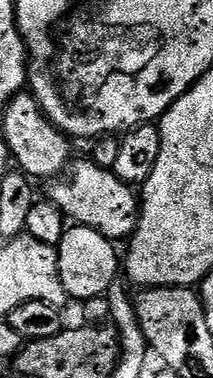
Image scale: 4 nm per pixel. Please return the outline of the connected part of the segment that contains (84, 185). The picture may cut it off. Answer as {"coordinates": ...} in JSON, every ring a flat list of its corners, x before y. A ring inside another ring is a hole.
{"coordinates":[[84,159,71,166,69,181,60,179,50,193,52,202,64,212,65,218,77,225,85,225,102,235,106,235,114,243,131,238,140,222,141,198,133,186,128,185,110,169,98,167,90,159]]}

